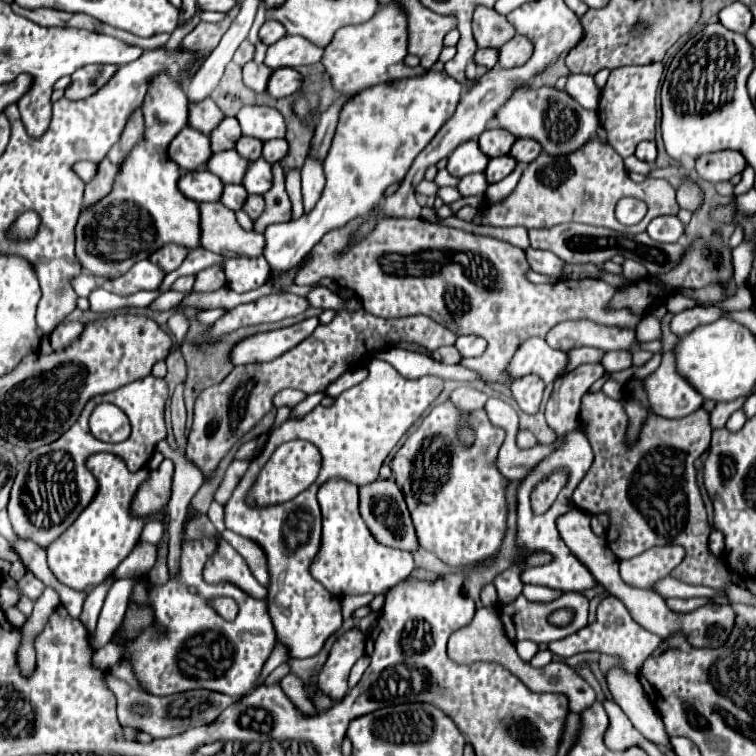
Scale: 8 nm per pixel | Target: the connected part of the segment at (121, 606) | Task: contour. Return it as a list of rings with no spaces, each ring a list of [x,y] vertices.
[[[119,579],[111,585],[101,609],[95,633],[91,637],[91,646],[97,650],[107,644],[115,629],[121,625],[127,601],[133,593],[137,579]]]

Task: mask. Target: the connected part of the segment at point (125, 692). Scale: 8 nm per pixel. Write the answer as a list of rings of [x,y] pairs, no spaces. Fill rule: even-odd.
[[[125,659],[115,663],[111,667],[111,673],[109,673],[107,685],[115,693],[115,697],[117,697],[117,717],[119,717],[119,723],[121,725],[133,725],[133,727],[121,727],[123,729],[123,737],[127,737],[129,741],[137,741],[137,733],[139,733],[137,729],[149,733],[155,739],[179,735],[179,733],[187,731],[189,727],[197,727],[197,725],[205,725],[205,723],[215,721],[219,717],[219,713],[233,703],[233,697],[227,697],[227,695],[217,693],[217,691],[207,691],[207,689],[183,691],[183,693],[175,693],[175,695],[167,695],[167,697],[155,697],[155,695],[149,695],[149,693],[141,693],[145,689],[141,687],[139,679],[135,677],[131,661],[125,661]],[[135,689],[139,689],[139,691],[135,691]]]

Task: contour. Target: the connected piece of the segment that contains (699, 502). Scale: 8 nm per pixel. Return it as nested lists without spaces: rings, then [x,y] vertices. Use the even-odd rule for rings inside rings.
[[[603,391],[597,393],[585,393],[581,401],[581,421],[587,425],[587,439],[593,447],[595,461],[581,481],[581,485],[573,493],[573,503],[593,513],[609,513],[611,523],[607,529],[607,541],[609,549],[617,555],[617,559],[631,559],[643,551],[647,551],[653,545],[659,543],[677,543],[683,545],[687,555],[681,565],[677,565],[671,571],[671,577],[677,581],[689,583],[689,585],[705,585],[713,589],[723,589],[729,577],[729,569],[721,565],[713,555],[707,553],[707,511],[703,497],[697,487],[697,471],[693,467],[695,459],[701,457],[701,453],[711,443],[711,425],[709,425],[709,413],[699,409],[683,419],[663,419],[663,417],[647,417],[647,423],[641,431],[641,437],[637,445],[631,449],[625,447],[625,431],[627,431],[627,415],[621,401],[615,401],[607,397]]]

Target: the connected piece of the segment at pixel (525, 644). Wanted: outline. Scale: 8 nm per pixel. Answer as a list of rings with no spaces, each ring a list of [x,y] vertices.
[[[519,641],[519,645],[515,645],[517,647],[517,653],[519,653],[519,657],[523,659],[523,661],[531,661],[533,657],[535,657],[535,653],[539,651],[539,647],[537,647],[537,643],[533,643],[533,641]]]

